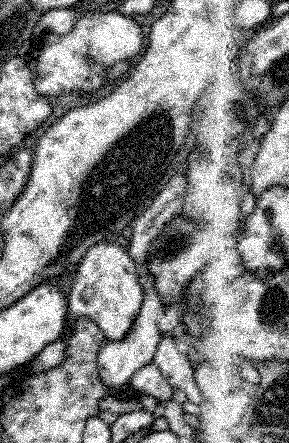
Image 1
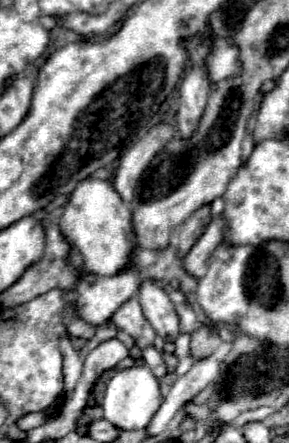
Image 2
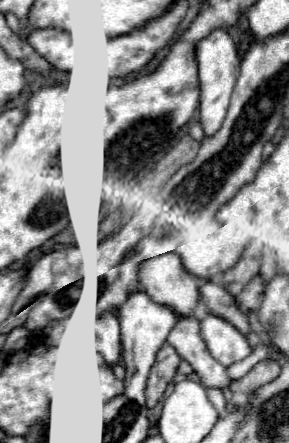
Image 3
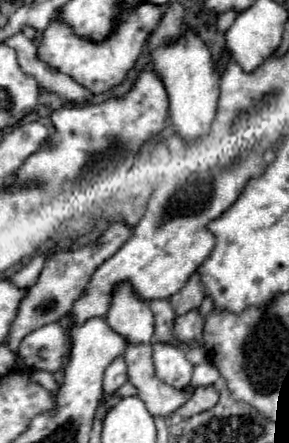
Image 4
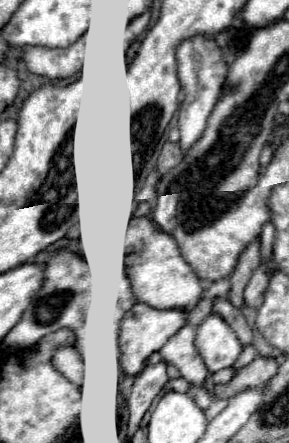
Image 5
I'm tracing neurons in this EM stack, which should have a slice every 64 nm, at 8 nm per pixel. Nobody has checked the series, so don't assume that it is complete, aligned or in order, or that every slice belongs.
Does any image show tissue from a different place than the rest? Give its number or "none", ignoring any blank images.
none

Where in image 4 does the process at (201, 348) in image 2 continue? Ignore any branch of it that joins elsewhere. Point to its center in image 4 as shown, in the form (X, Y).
(203, 398)

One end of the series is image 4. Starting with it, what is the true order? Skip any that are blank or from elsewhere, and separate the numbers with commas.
4, 3, 5, 2, 1

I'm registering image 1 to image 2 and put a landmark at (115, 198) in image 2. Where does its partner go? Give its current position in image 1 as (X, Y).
(125, 267)

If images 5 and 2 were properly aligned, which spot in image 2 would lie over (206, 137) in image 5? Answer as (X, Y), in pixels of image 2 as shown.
(205, 111)

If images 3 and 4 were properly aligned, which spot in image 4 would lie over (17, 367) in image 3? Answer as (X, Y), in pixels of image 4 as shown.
(3, 385)

